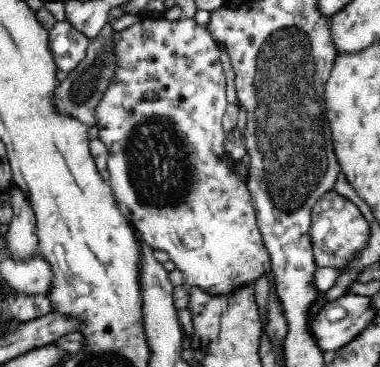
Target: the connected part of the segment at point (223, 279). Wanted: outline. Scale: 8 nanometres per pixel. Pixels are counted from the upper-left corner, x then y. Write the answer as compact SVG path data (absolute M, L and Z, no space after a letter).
M164 17L141 18L140 21L122 31L114 31L110 44L112 44L110 50L116 60L114 81L108 87L106 98L98 102L95 118L99 128L97 138L108 148L107 180L113 189L115 198L121 205L131 210L133 223L141 239L155 250L164 250L169 253L170 261L183 273L186 286L197 285L207 293L228 293L228 291L238 289L240 285L253 283L264 271L271 269L271 259L258 229L252 194L244 180L240 180L240 175L233 169L234 164L224 148L226 134L222 128L222 117L226 114L230 104L226 100L226 76L224 76L224 69L220 62L220 49L216 40L208 28L200 25L195 18L182 18L170 22Z

